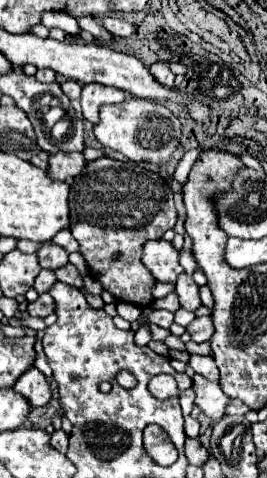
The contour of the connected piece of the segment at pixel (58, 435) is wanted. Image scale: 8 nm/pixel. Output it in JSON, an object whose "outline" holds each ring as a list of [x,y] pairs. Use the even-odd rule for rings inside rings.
{"outline":[[[62,429],[52,433],[52,447],[56,451],[60,451],[60,453],[66,453],[66,449],[68,449],[68,435]]]}

